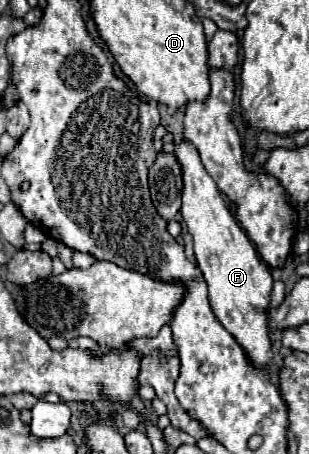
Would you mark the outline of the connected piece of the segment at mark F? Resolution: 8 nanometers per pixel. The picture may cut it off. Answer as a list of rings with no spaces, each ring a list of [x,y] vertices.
[[[182,140],[176,144],[174,154],[178,156],[184,170],[182,190],[182,216],[188,232],[194,238],[194,256],[198,268],[208,282],[210,306],[220,324],[236,338],[244,348],[246,356],[256,368],[268,370],[272,362],[272,342],[268,330],[268,308],[272,292],[272,276],[268,266],[258,258],[258,252],[234,214],[226,208],[216,182],[204,170],[196,148]]]

